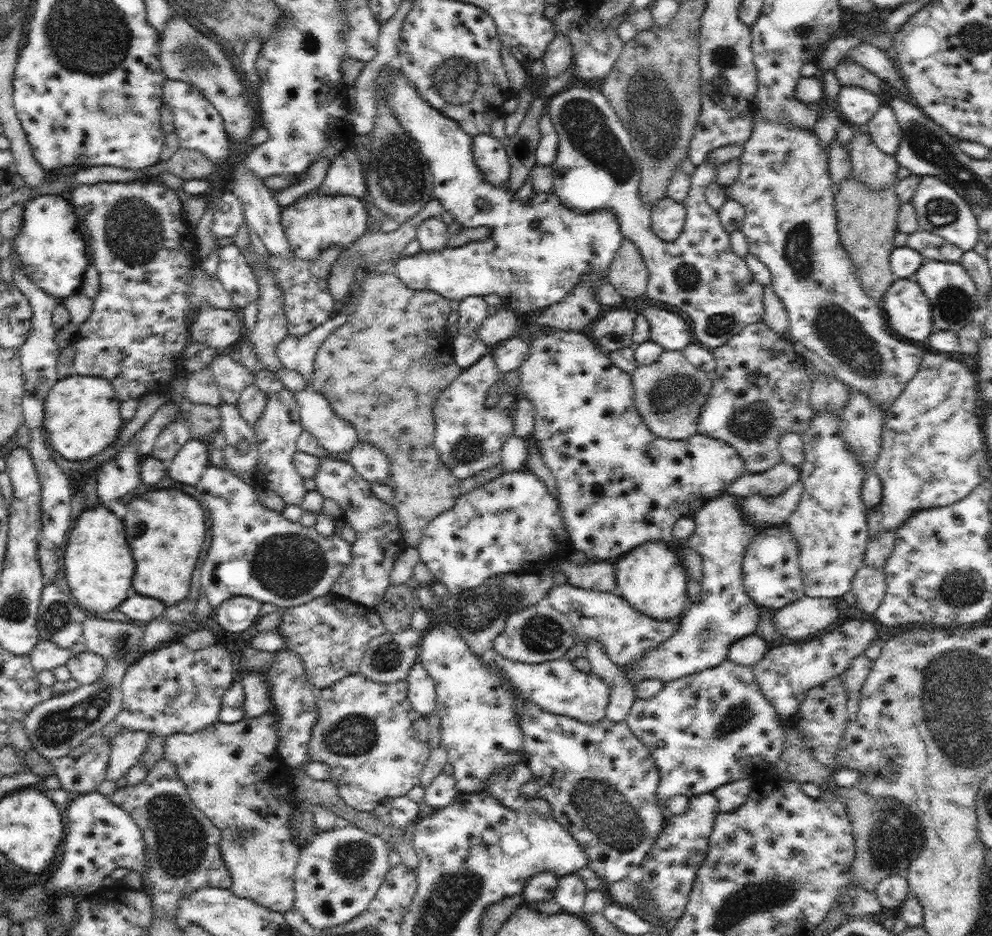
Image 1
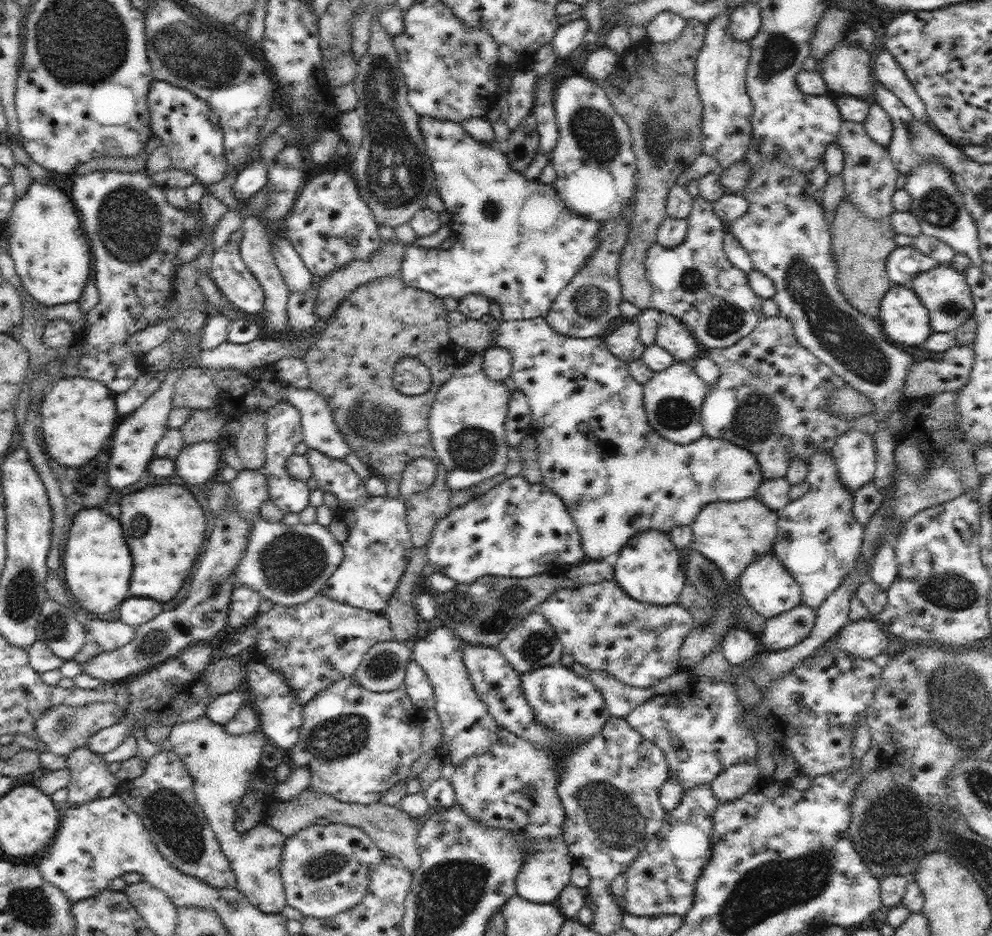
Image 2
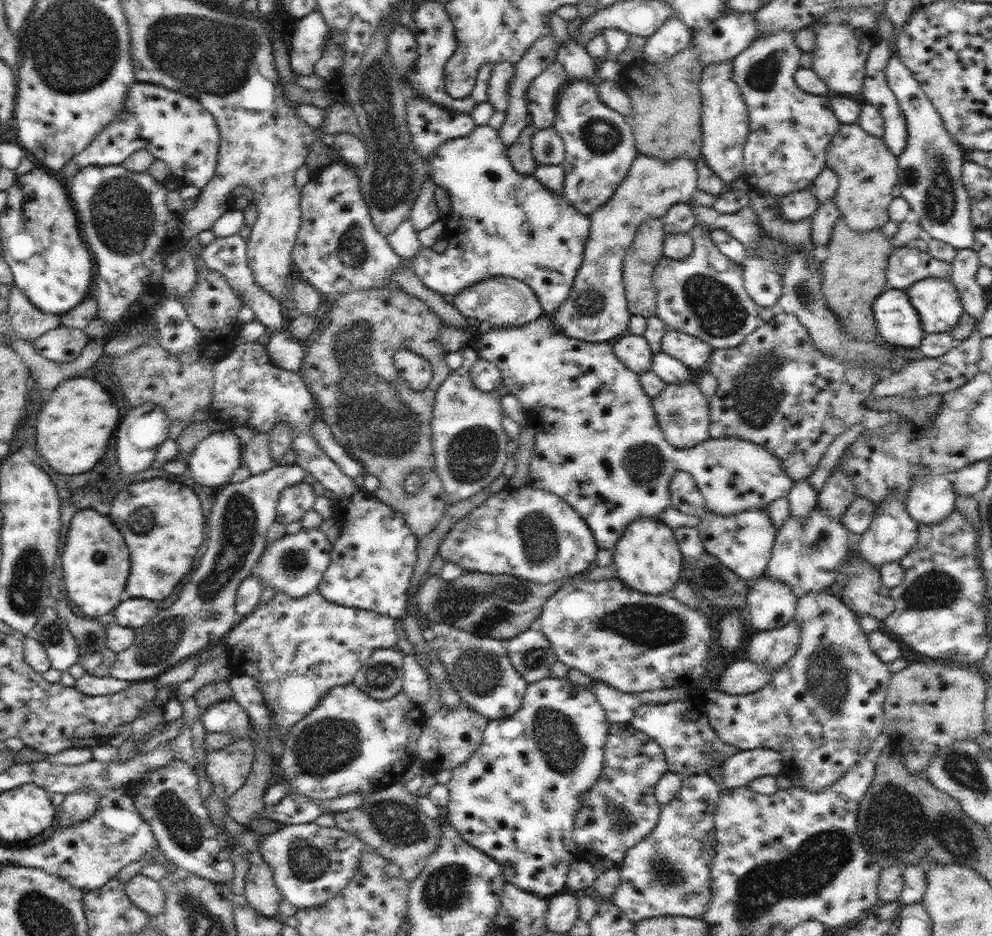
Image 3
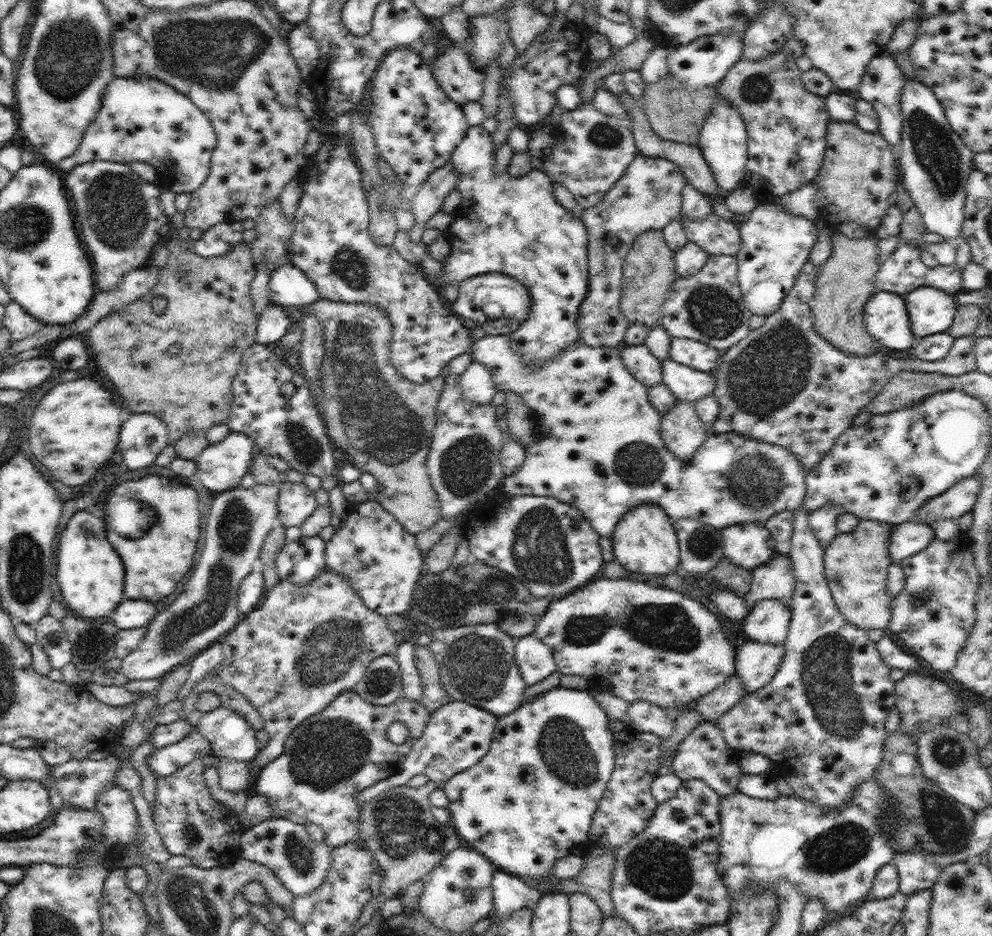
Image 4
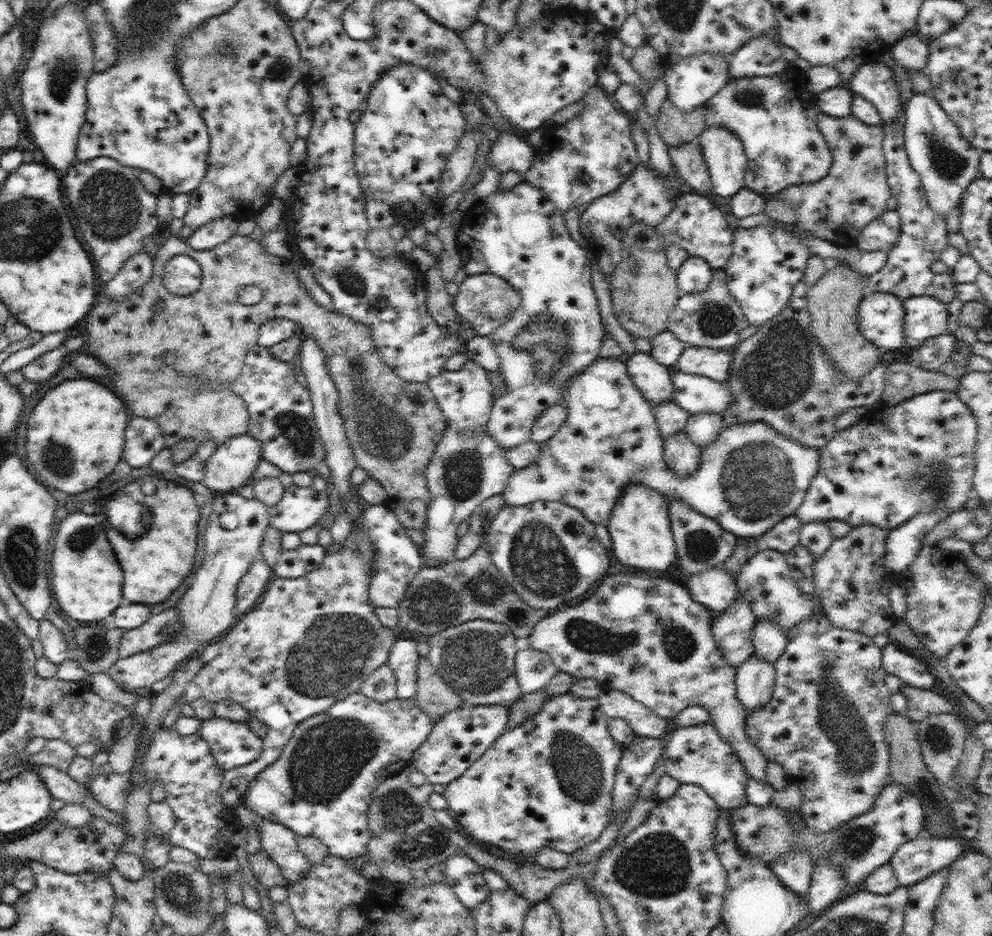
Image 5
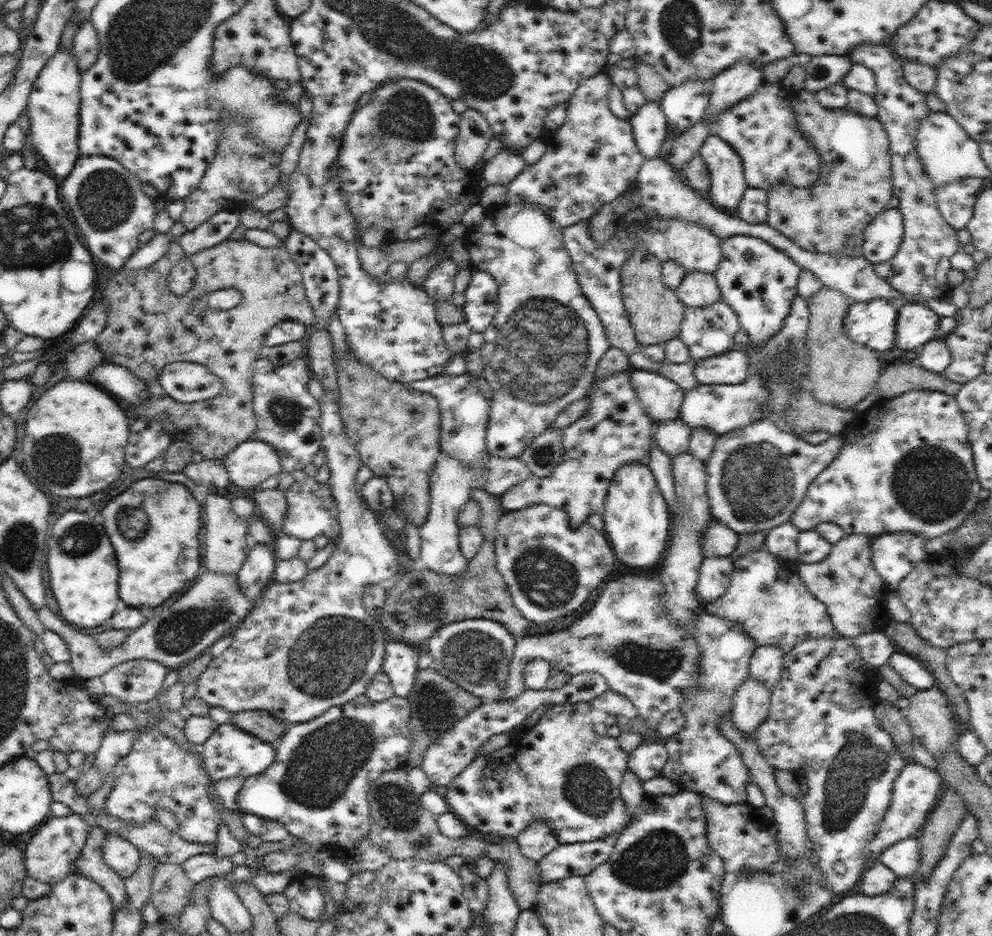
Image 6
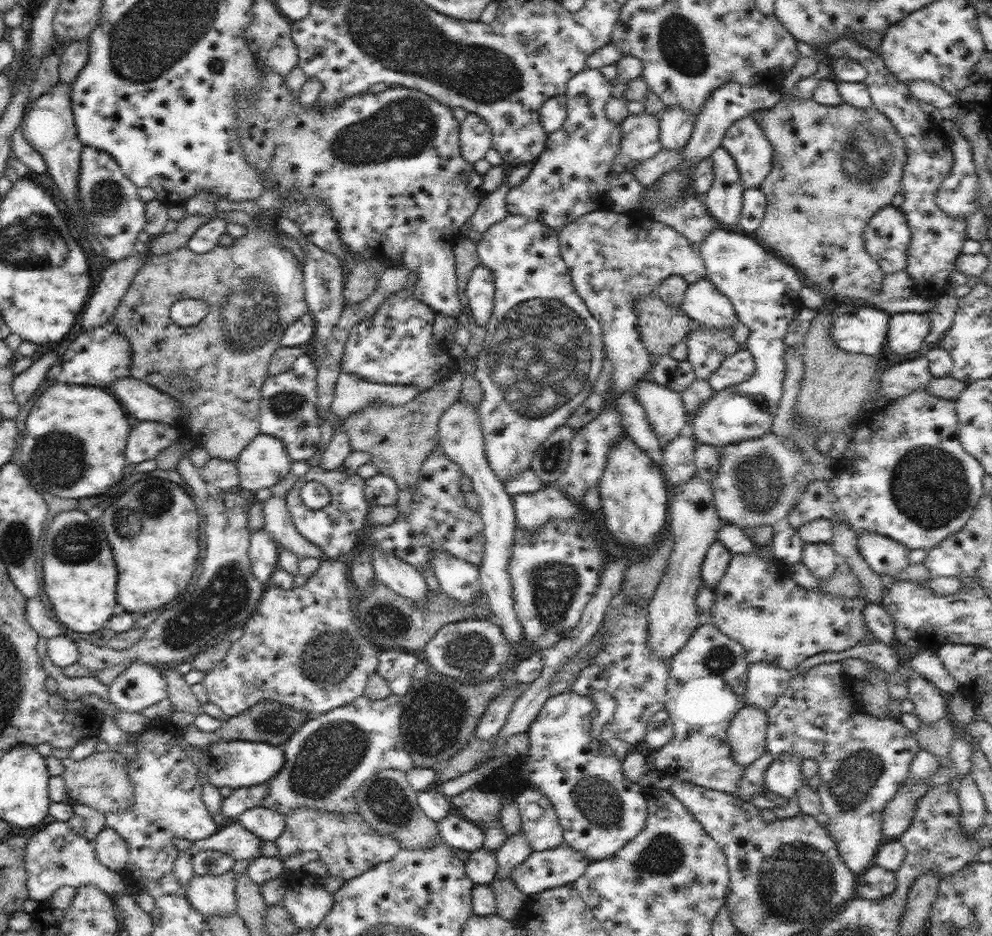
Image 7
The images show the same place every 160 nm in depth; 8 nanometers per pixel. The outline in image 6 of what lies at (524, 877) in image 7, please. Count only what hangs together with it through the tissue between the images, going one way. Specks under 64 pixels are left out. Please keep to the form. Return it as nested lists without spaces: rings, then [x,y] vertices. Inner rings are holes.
[[[611,834],[592,842],[574,844],[559,842],[558,846],[538,863],[542,883],[560,881],[572,876],[587,876],[610,858],[618,836],[620,834]]]

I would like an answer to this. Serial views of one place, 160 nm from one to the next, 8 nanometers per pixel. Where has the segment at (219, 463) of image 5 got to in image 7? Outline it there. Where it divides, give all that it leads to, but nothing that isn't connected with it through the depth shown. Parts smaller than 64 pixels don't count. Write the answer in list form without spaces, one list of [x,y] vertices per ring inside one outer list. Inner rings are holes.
[[[260,433],[234,460],[239,470],[239,484],[246,490],[271,488],[290,472],[293,460],[284,443]]]

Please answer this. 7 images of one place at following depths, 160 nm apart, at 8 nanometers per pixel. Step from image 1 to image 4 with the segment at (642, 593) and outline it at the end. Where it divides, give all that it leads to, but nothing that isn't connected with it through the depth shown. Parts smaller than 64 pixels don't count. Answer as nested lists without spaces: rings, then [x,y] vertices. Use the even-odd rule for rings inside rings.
[[[642,503],[623,514],[615,527],[612,536],[613,553],[626,570],[644,572],[646,576],[652,576],[654,582],[676,570],[679,564],[679,542],[673,521],[660,506]]]

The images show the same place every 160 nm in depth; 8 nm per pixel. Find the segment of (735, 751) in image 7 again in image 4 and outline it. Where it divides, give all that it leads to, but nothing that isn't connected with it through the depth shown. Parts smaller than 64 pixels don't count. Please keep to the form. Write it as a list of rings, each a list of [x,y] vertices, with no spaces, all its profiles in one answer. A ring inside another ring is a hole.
[[[747,641],[736,651],[735,674],[746,692],[756,692],[766,686],[782,664],[785,644],[764,644]]]

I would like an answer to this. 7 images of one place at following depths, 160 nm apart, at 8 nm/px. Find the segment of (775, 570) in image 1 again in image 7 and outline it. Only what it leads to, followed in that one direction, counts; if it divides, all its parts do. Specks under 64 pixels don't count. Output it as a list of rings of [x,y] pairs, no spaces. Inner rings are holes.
[[[752,662],[747,672],[745,702],[769,711],[776,699],[788,688],[789,670],[773,662]]]

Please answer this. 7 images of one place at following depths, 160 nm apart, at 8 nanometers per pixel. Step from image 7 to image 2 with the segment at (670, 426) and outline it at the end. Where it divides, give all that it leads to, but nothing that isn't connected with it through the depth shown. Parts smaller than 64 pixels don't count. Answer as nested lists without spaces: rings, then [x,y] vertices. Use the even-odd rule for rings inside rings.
[[[618,321],[604,336],[604,340],[609,351],[623,361],[640,359],[646,347],[640,340],[635,321]]]

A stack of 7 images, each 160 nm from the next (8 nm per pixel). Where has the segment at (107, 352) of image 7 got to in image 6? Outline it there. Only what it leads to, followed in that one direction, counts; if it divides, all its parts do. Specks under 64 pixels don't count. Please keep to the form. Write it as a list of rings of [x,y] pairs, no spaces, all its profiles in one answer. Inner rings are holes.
[[[92,339],[66,351],[64,362],[70,380],[84,380],[90,378],[93,368],[106,364],[107,360],[105,354],[98,348],[97,342]]]

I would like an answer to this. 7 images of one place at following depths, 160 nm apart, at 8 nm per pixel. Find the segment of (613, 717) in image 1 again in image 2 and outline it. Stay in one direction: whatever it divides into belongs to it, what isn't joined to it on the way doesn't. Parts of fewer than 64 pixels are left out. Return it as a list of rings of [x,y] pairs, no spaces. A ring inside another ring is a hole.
[[[592,669],[588,679],[601,694],[605,712],[615,717],[626,718],[630,711],[655,697],[652,687],[624,684],[605,670]]]

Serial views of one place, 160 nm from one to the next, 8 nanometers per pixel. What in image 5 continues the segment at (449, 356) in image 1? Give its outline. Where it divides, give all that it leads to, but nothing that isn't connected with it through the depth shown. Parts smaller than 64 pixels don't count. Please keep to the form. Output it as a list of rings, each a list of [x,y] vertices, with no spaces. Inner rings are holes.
[[[169,234],[164,240],[164,244],[159,246],[158,254],[154,258],[154,276],[148,284],[142,286],[140,292],[130,292],[122,298],[116,298],[116,302],[112,298],[108,298],[104,294],[103,289],[99,291],[97,301],[95,302],[92,310],[87,315],[88,322],[86,322],[86,332],[88,336],[85,338],[85,344],[88,345],[88,350],[92,352],[92,357],[96,357],[99,361],[102,361],[109,369],[112,369],[115,372],[115,376],[111,378],[112,382],[116,384],[116,393],[125,403],[126,407],[131,416],[133,417],[144,417],[152,419],[158,423],[160,430],[163,432],[165,438],[165,446],[171,447],[174,446],[181,439],[194,439],[199,444],[203,442],[208,442],[208,440],[213,440],[216,446],[228,442],[233,436],[242,436],[247,434],[247,428],[249,423],[249,412],[247,409],[244,400],[238,395],[232,392],[232,383],[234,380],[240,376],[242,367],[245,365],[245,358],[248,354],[248,351],[254,346],[257,345],[257,336],[260,329],[260,326],[266,324],[268,320],[274,318],[284,318],[294,322],[300,332],[302,332],[305,337],[310,337],[314,339],[314,342],[323,350],[325,354],[325,361],[327,369],[329,370],[332,380],[335,382],[339,393],[338,406],[343,416],[345,422],[345,429],[348,435],[348,440],[350,441],[351,447],[353,448],[353,453],[355,454],[355,459],[357,465],[361,469],[366,470],[369,476],[375,478],[380,484],[384,487],[384,490],[387,492],[387,499],[384,504],[386,504],[390,509],[393,510],[393,513],[396,514],[400,524],[402,524],[405,530],[421,530],[427,521],[427,510],[430,504],[429,490],[427,487],[427,466],[429,465],[432,455],[435,453],[436,447],[441,442],[443,437],[443,432],[448,425],[447,419],[442,412],[442,409],[436,403],[434,394],[430,391],[430,386],[427,382],[421,384],[410,384],[408,381],[400,378],[384,361],[383,358],[379,355],[379,350],[375,347],[375,342],[372,337],[372,327],[368,325],[362,325],[348,317],[348,315],[339,314],[335,311],[328,310],[325,306],[320,306],[320,304],[314,302],[308,294],[308,290],[300,284],[296,272],[290,268],[291,260],[285,259],[284,257],[277,257],[270,254],[266,254],[262,250],[260,242],[256,242],[252,238],[245,237],[239,234],[231,236],[226,242],[220,243],[218,246],[212,248],[212,250],[193,250],[192,247],[188,246],[186,240],[181,236]],[[178,255],[188,255],[193,260],[198,262],[198,265],[201,267],[201,272],[203,277],[201,280],[200,289],[192,295],[189,296],[179,296],[172,295],[170,292],[165,292],[165,287],[163,286],[162,272],[163,266],[171,260],[173,257]],[[246,285],[255,285],[260,286],[262,289],[262,300],[260,302],[246,307],[245,304],[238,301],[238,292],[242,290],[242,287]],[[162,301],[164,303],[164,310],[162,313],[159,313],[154,310],[154,304]],[[166,352],[173,352],[176,359],[173,364],[166,365],[164,363],[164,354]]]

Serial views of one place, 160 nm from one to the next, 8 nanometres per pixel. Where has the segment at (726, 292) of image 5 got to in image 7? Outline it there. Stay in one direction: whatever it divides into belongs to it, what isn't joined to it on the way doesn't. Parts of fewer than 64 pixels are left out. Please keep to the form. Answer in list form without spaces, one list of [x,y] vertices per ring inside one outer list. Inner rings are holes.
[[[694,323],[685,341],[688,362],[693,366],[697,378],[702,380],[708,380],[720,368],[722,361],[740,348],[734,340],[733,327],[710,331],[708,327]]]

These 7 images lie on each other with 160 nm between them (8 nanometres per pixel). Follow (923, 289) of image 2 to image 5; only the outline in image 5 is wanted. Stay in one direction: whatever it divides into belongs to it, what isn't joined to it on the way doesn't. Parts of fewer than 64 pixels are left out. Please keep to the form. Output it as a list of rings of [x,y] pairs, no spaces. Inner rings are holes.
[[[917,295],[903,302],[905,345],[915,348],[927,338],[947,333],[950,312],[931,295]]]

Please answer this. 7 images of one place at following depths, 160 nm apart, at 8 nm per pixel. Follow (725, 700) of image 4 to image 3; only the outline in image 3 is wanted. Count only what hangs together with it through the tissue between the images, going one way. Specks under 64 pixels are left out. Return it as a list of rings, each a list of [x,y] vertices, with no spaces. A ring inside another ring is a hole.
[[[740,660],[730,663],[717,686],[726,694],[748,694],[760,690],[770,682],[775,670],[766,670],[751,660]]]

